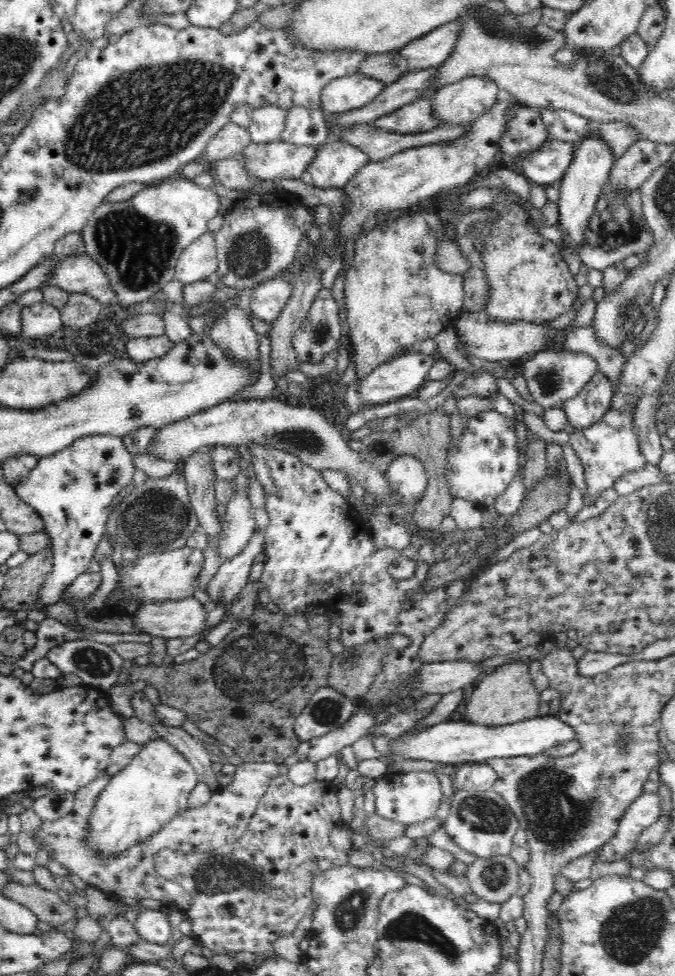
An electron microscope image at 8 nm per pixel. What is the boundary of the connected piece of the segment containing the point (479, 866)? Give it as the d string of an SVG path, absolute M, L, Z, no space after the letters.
M510 856L476 858L468 866L466 877L476 896L502 904L517 894L520 886L519 870L520 866Z

